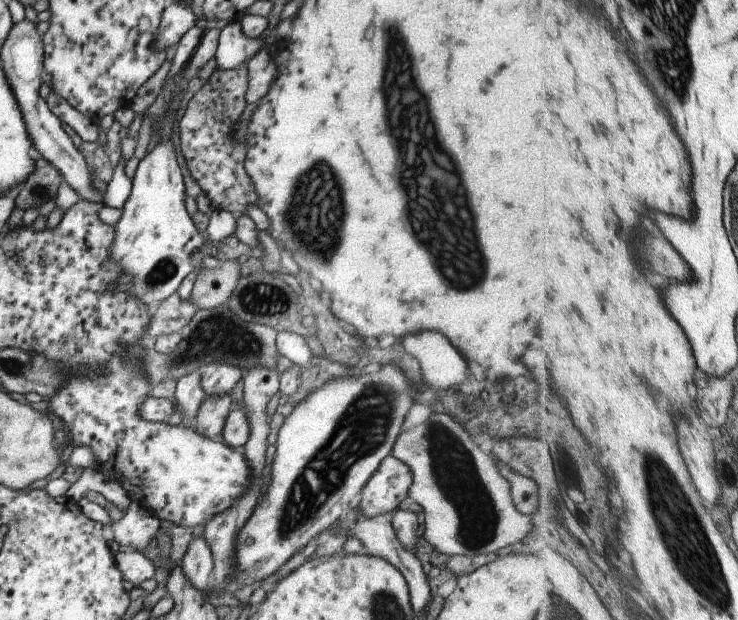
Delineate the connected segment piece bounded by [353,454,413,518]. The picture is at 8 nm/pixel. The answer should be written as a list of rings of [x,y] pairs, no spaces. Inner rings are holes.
[[[390,454],[368,479],[353,507],[360,508],[360,514],[368,518],[394,512],[409,496],[412,480],[410,468]]]

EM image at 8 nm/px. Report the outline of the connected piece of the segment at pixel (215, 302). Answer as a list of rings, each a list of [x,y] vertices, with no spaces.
[[[230,260],[223,262],[218,268],[207,268],[196,276],[191,294],[192,302],[198,310],[216,308],[225,304],[232,296],[241,272],[240,262]]]

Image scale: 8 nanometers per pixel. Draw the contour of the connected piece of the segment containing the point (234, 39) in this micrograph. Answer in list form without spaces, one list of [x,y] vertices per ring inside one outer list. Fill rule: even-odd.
[[[241,20],[230,21],[219,36],[218,48],[215,52],[217,66],[222,70],[228,70],[237,68],[241,64],[246,65],[266,46],[268,54],[275,57],[280,42],[275,41],[267,45],[264,38],[246,38],[242,34]]]

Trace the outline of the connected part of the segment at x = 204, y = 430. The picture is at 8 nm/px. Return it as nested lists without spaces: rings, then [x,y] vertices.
[[[232,394],[205,396],[200,408],[198,408],[195,431],[200,436],[220,441],[222,430],[224,430],[224,422],[226,422],[226,418],[228,418],[228,414],[233,408]]]

